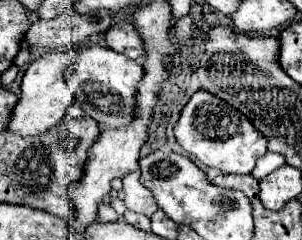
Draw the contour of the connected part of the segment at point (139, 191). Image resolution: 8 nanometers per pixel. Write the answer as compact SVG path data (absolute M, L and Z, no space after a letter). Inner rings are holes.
M133 172L123 178L123 202L127 210L143 214L147 218L151 218L151 214L157 210L151 192L139 182L139 172Z

